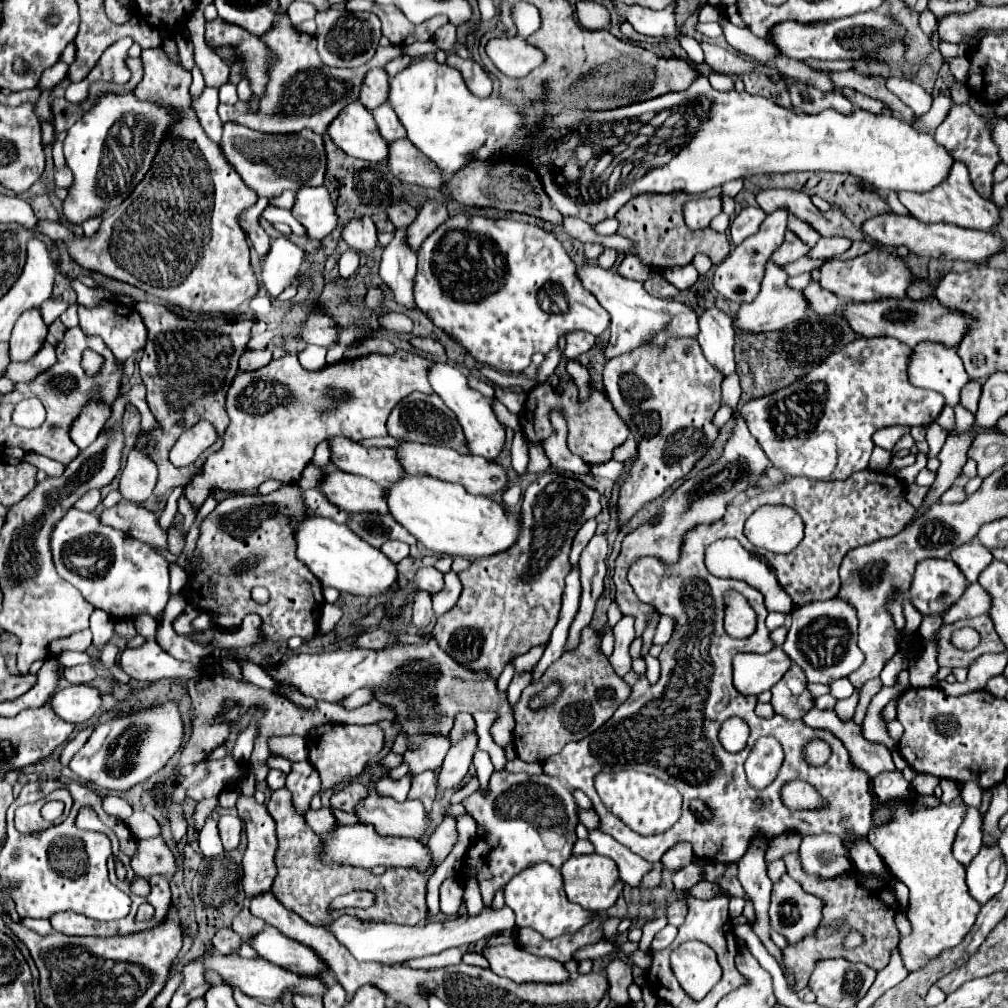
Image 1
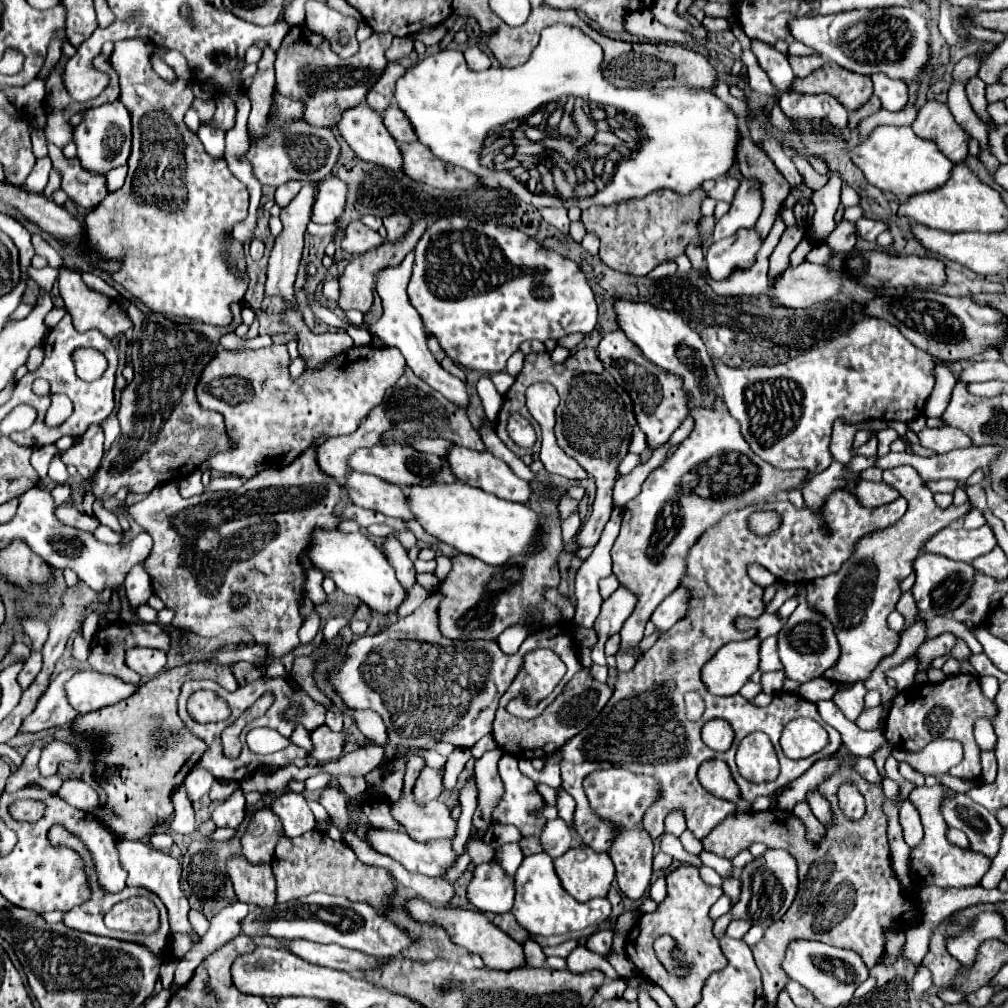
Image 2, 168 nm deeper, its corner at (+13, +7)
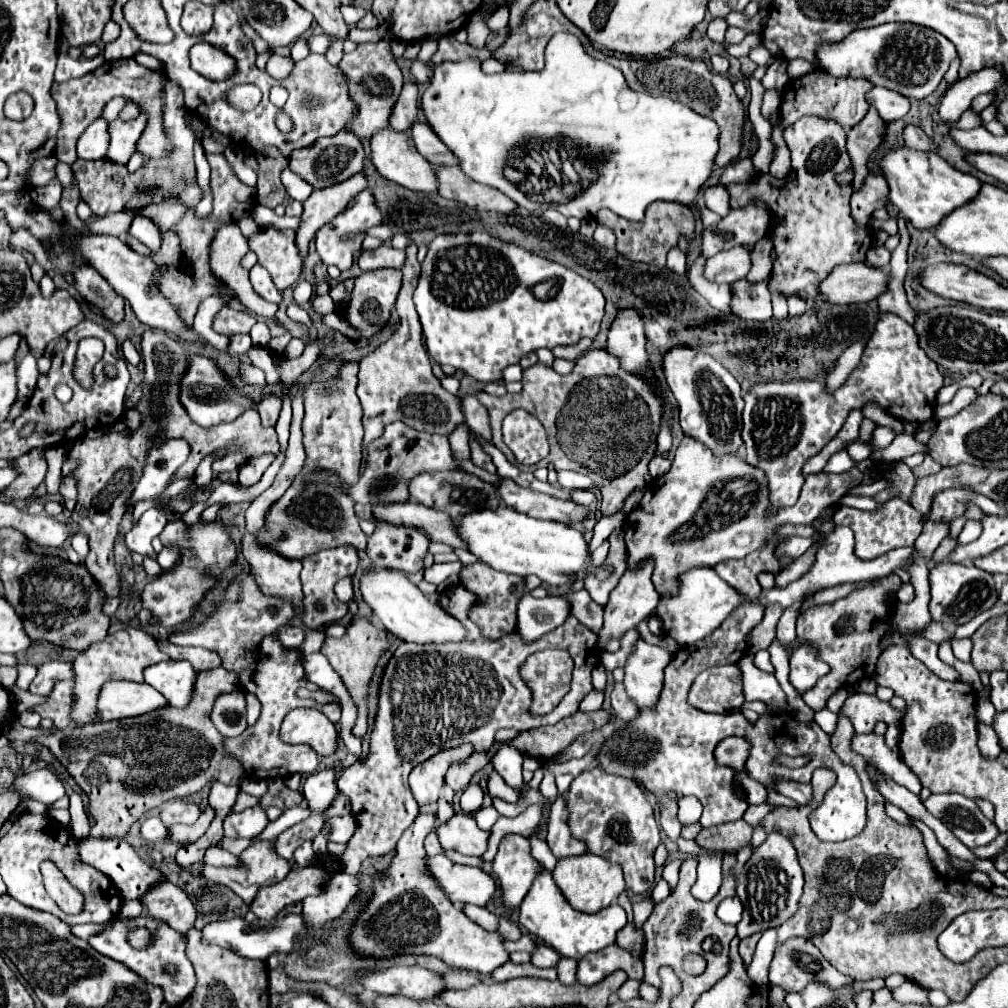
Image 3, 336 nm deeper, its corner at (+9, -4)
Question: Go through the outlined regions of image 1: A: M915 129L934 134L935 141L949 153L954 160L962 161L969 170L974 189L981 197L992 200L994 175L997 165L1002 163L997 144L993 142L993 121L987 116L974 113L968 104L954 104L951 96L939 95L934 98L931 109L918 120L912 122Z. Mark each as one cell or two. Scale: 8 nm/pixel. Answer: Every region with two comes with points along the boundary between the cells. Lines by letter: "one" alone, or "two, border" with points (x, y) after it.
A: two, border (954, 104), (947, 111), (946, 117), (935, 128), (934, 133)

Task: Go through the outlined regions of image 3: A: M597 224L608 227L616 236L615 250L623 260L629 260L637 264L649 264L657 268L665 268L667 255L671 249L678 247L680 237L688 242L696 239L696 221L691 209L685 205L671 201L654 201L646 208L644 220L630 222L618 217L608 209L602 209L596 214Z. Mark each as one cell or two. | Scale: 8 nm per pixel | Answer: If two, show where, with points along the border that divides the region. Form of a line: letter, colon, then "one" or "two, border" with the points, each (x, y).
A: one

